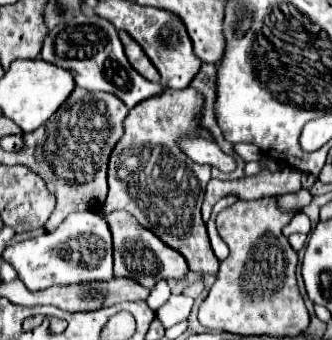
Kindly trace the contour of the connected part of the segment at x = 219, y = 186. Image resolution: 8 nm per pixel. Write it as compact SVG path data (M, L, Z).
M285 167L281 171L263 169L253 177L241 177L235 181L211 179L205 189L205 199L201 207L203 221L209 221L213 205L227 195L235 195L239 199L261 199L279 193L295 193L301 189L301 175L303 173L299 173L297 169Z

